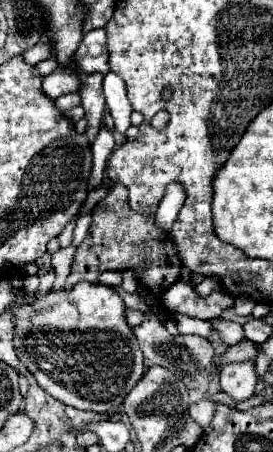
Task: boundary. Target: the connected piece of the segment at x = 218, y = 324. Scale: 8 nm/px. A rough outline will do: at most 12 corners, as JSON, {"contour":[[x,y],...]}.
{"contour":[[216,317],[210,321],[226,345],[244,339],[242,325]]}

